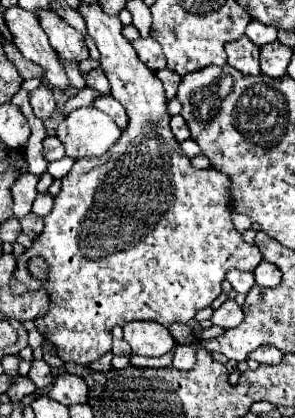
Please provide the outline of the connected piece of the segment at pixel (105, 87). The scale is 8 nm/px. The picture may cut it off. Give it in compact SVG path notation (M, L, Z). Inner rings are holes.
M96 68L86 76L86 86L94 88L94 90L98 90L102 94L110 94L110 84L108 84L108 78L104 76L102 68Z

